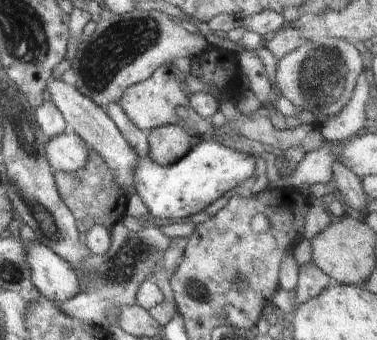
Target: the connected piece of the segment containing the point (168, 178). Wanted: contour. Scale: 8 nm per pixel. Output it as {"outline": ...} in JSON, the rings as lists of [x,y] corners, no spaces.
{"outline":[[[111,103],[106,108],[106,113],[138,156],[133,175],[134,191],[144,201],[149,213],[158,219],[184,219],[202,212],[224,193],[242,185],[256,169],[255,159],[251,155],[228,148],[205,136],[200,143],[191,147],[179,162],[169,166],[160,165],[152,158],[148,158],[146,131],[138,129],[119,104]]]}

